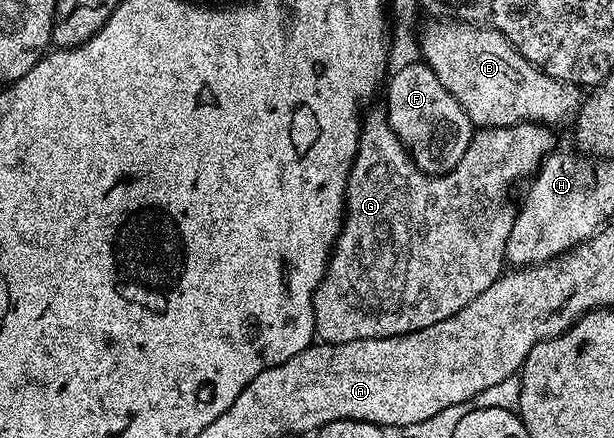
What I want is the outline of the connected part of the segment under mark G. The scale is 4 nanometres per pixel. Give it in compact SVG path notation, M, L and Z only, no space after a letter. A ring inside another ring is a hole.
M384 111L373 112L364 117L361 125L361 137L357 147L357 157L349 171L349 185L345 191L345 222L341 226L341 233L337 235L337 242L329 258L329 269L325 271L325 278L317 287L317 293L313 299L315 310L316 335L326 344L342 344L343 342L355 342L367 338L387 338L388 336L406 336L408 332L418 332L427 326L435 326L435 322L443 322L451 318L467 302L479 298L487 286L491 286L507 268L505 251L509 246L513 222L515 219L515 204L509 201L509 191L513 184L528 181L536 173L537 169L545 163L545 157L554 151L557 140L553 137L554 129L540 122L526 122L507 126L506 128L482 128L474 131L473 141L467 154L459 162L457 168L446 172L444 176L428 176L417 167L413 157L405 143L393 133L393 127L389 124L388 115Z

